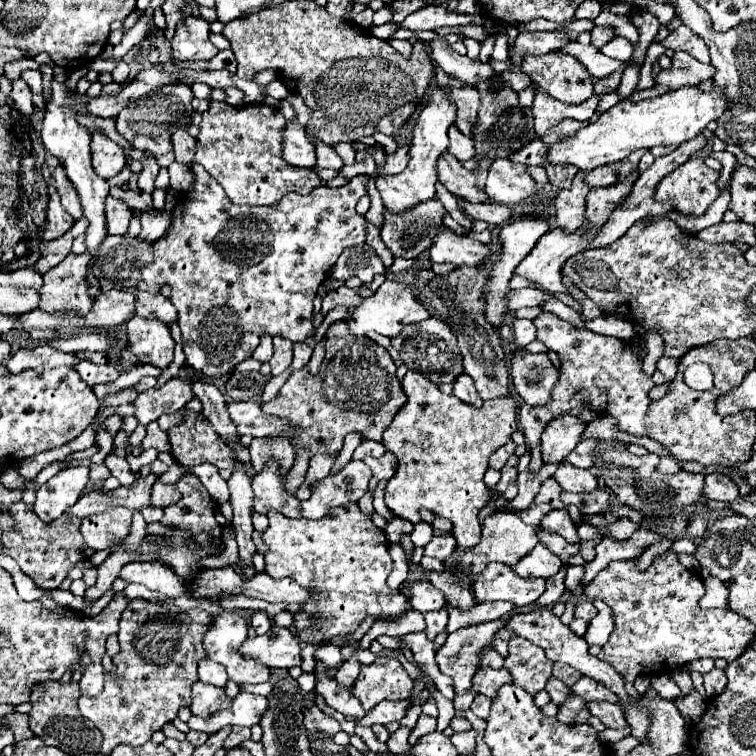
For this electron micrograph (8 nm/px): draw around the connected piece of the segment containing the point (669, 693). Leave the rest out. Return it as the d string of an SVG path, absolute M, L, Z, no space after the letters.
M667 674L653 676L653 678L651 678L651 688L657 690L657 692L659 692L663 698L667 698L667 700L675 700L675 698L681 694L679 686L677 686Z

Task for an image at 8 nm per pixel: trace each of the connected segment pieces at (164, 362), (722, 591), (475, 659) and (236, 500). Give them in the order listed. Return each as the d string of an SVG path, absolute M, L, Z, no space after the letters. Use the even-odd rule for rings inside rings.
M133 316L127 324L127 340L139 364L151 364L165 370L173 362L173 338L159 320L143 320Z
M707 576L707 578L703 578L703 582L705 582L707 592L701 598L701 608L725 608L727 594L729 594L725 584L721 580L717 580L715 576Z
M493 620L459 628L449 634L445 646L437 652L437 666L443 674L453 678L455 694L465 694L471 688L473 676L483 668L479 654L493 648L497 630L505 628L507 620Z
M237 462L233 476L229 480L231 492L231 506L233 506L233 528L237 532L239 544L239 558L241 564L251 564L251 554L255 552L255 544L251 540L253 524L251 524L251 506L253 506L253 490L251 478L245 474L245 466Z

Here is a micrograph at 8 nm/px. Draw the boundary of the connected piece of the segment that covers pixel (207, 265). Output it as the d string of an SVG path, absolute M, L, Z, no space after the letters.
M399 140L397 152L387 156L383 168L377 168L373 174L355 176L341 188L319 186L307 196L285 194L275 206L235 206L227 194L223 194L219 182L215 182L203 166L193 164L195 184L191 190L175 196L175 204L169 210L171 226L153 242L153 262L139 268L141 274L135 288L157 293L163 286L171 286L187 364L211 380L229 376L239 362L251 358L263 330L275 332L275 336L283 336L291 342L305 342L315 334L313 298L317 288L329 276L339 254L347 246L365 242L365 218L355 212L355 204L367 194L367 182L371 178L399 174L405 170L407 162L409 142Z

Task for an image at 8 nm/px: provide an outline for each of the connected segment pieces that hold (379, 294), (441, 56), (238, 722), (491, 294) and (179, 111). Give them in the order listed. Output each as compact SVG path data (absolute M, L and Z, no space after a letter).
M385 280L371 298L365 298L363 304L359 308L355 308L355 312L353 312L355 320L347 322L347 324L351 326L351 332L361 334L361 336L365 336L369 332L379 332L387 338L393 338L393 336L401 334L401 330L407 324L427 320L429 316L431 314L417 302L417 298L409 286L405 286L403 282L397 282L397 280Z
M443 38L431 40L429 46L431 46L431 58L437 62L437 66L461 82L479 84L479 82L485 82L487 78L495 76L495 72L489 64L473 62L467 56L459 56Z
M239 692L237 700L225 708L215 712L211 718L207 718L207 722L203 722L203 718L195 718L191 716L187 726L191 730L201 730L207 734L215 734L217 730L225 728L225 726L255 726L261 722L261 716L267 710L267 698L263 696L255 696L249 692Z
M527 216L527 218L521 218L519 222L511 222L511 224L507 224L507 226L503 226L501 228L501 234L499 234L499 238L501 238L501 254L497 254L497 258L493 260L493 276L491 276L491 280L489 280L489 284L487 284L487 312L485 312L485 316L487 316L487 320L495 326L495 330L499 332L499 328L501 328L501 324L503 324L503 318L507 316L507 308L505 308L505 302L503 302L503 298L505 298L505 292L507 292L507 284L509 284L509 280L511 280L511 276L513 276L513 270L517 268L517 264L523 260L523 256L527 256L531 250L533 250L533 246L537 244L537 240L545 234L549 230L549 224L545 222L545 220L541 220L541 218L535 218L535 216Z
M179 82L165 84L157 92L147 94L143 98L135 100L131 106L127 106L127 110L123 110L117 116L117 132L129 144L133 144L137 150L147 150L153 156L167 154L173 150L171 148L171 134L177 128L187 128L191 124L191 118L193 118L191 100L193 100L193 92L189 86L179 84Z

